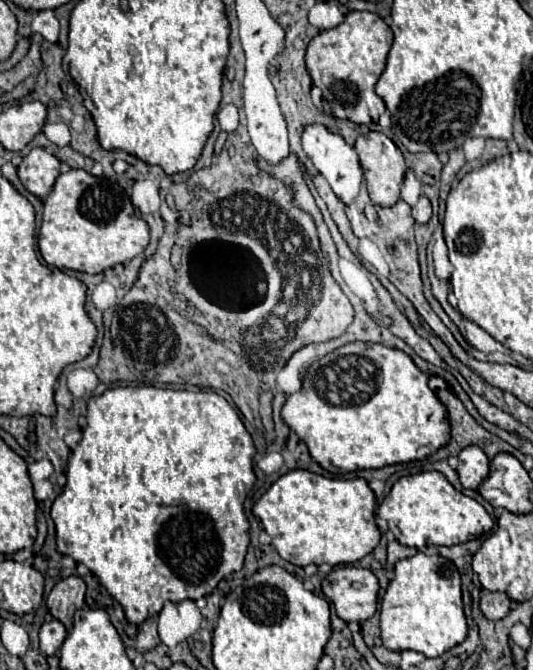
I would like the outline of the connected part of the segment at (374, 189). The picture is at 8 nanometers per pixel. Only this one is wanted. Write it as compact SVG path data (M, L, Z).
M370 131L368 135L360 135L354 147L360 157L360 165L364 171L364 179L366 179L366 187L368 187L368 195L372 203L382 205L382 207L394 205L400 199L400 183L406 171L406 161L404 161L402 151L394 147L394 143L380 131Z

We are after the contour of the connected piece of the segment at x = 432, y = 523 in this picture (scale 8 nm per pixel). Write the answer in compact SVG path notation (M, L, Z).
M426 471L418 475L400 477L376 511L390 527L394 537L408 547L424 545L456 545L480 537L492 529L492 517L486 509L456 491L440 471Z

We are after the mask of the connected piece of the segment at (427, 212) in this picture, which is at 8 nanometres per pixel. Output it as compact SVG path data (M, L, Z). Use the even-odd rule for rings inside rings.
M428 197L418 199L418 203L412 207L412 217L416 219L416 223L428 223L428 219L432 217L432 207Z

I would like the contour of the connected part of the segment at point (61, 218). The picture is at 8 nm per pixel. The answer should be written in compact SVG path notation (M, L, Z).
M84 169L62 173L44 201L38 249L44 261L58 269L102 273L116 263L140 255L150 239L148 223L134 215L128 193L106 177L94 177Z

